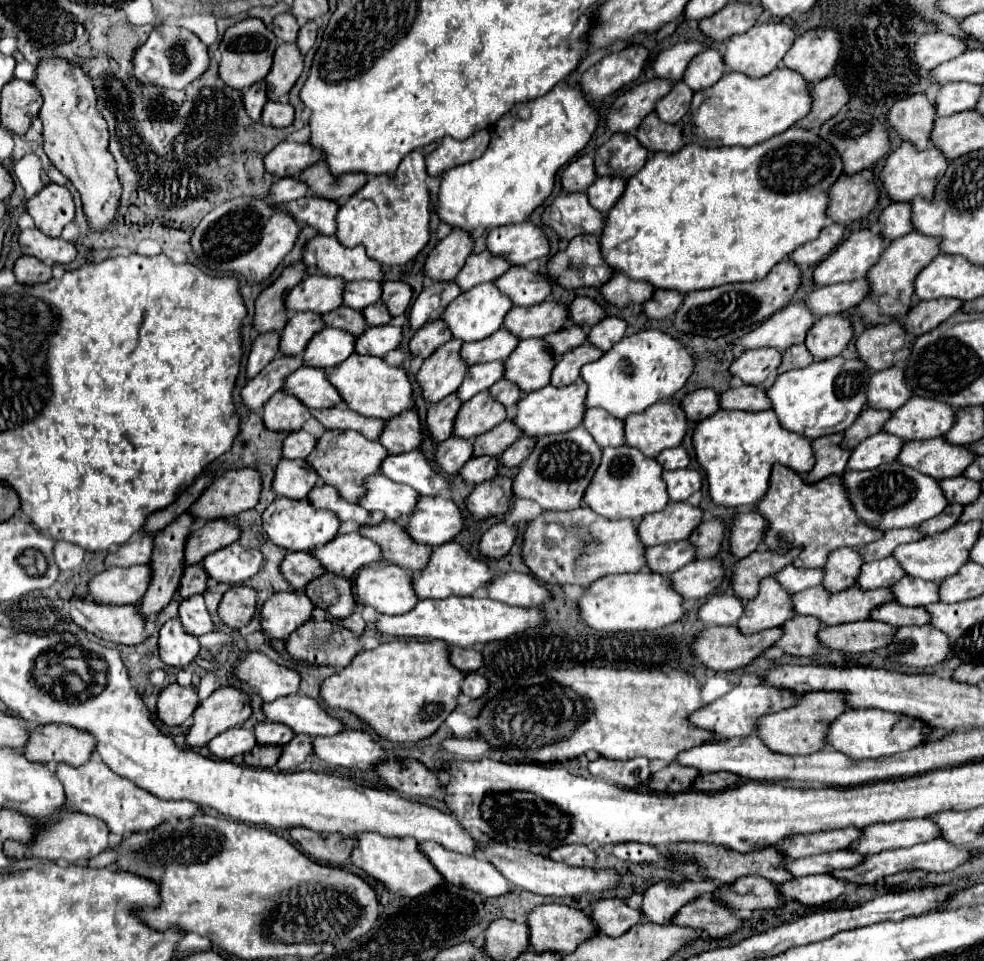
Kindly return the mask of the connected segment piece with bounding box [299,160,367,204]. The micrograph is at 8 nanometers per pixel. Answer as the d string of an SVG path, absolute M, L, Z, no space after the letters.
M323 160L315 162L311 168L303 170L299 180L309 186L309 192L319 198L333 200L337 204L345 204L367 180L365 174L345 174L341 178L333 178L327 164Z

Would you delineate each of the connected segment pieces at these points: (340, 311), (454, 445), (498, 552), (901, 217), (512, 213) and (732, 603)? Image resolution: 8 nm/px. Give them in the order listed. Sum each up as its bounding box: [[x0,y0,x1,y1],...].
[[321,306,367,336],[435,436,473,476],[479,522,517,558],[879,202,913,242],[435,82,597,232],[697,594,743,626]]

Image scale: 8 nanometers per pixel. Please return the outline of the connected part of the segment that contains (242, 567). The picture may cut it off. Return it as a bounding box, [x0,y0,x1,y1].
[201,542,263,584]

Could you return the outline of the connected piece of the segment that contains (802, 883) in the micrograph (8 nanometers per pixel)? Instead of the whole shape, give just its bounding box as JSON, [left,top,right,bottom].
[781,874,849,906]

